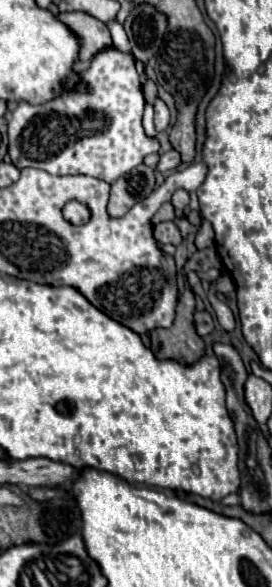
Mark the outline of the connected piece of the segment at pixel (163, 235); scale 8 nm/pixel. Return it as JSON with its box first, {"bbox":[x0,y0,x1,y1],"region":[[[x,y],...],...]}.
{"bbox":[155,222,183,246],"region":[[[159,222],[155,226],[155,240],[159,244],[173,244],[173,246],[179,246],[183,242],[175,222]]]}

